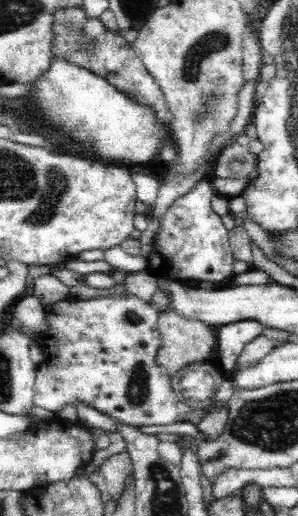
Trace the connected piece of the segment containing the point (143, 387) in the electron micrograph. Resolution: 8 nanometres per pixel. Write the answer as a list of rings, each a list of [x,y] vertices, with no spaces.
[[[157,289],[152,302],[144,303],[134,295],[122,297],[98,297],[88,301],[68,301],[46,303],[42,305],[48,327],[37,334],[37,343],[45,354],[35,373],[35,407],[56,414],[66,406],[85,405],[109,415],[116,422],[135,427],[142,425],[166,425],[175,421],[190,421],[194,425],[205,415],[203,409],[190,408],[172,392],[170,376],[155,363],[160,347],[157,326],[159,314],[163,313],[171,302],[167,293]]]

